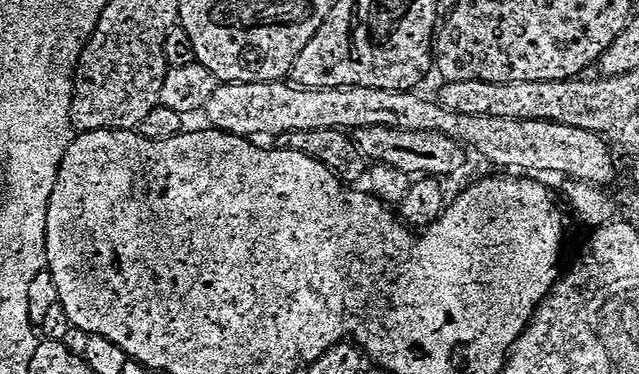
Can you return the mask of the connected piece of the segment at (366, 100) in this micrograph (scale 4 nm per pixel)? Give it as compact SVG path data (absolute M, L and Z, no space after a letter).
M288 80L279 81L230 81L222 84L207 106L208 124L222 133L233 133L246 139L265 139L295 131L315 131L316 129L344 129L352 131L363 127L395 127L399 131L431 131L442 133L460 141L462 146L474 149L481 157L486 157L501 171L520 171L525 175L545 175L541 173L562 173L573 181L585 181L598 187L608 186L613 177L613 153L610 142L600 133L592 133L583 127L571 127L554 121L535 119L503 119L487 115L463 115L454 109L446 109L436 100L428 101L420 97L420 92L403 89L375 89L353 87L351 89L307 89L296 84L288 85Z

